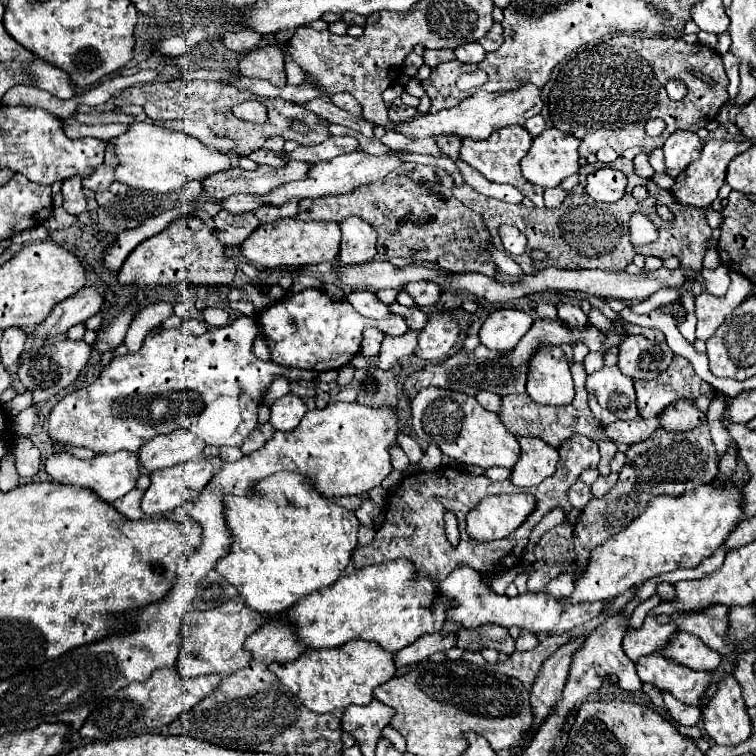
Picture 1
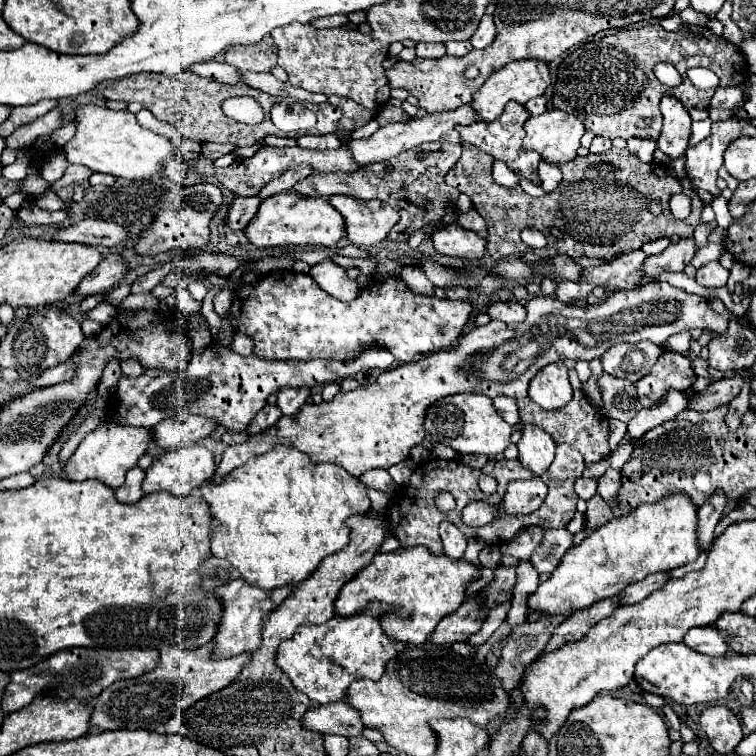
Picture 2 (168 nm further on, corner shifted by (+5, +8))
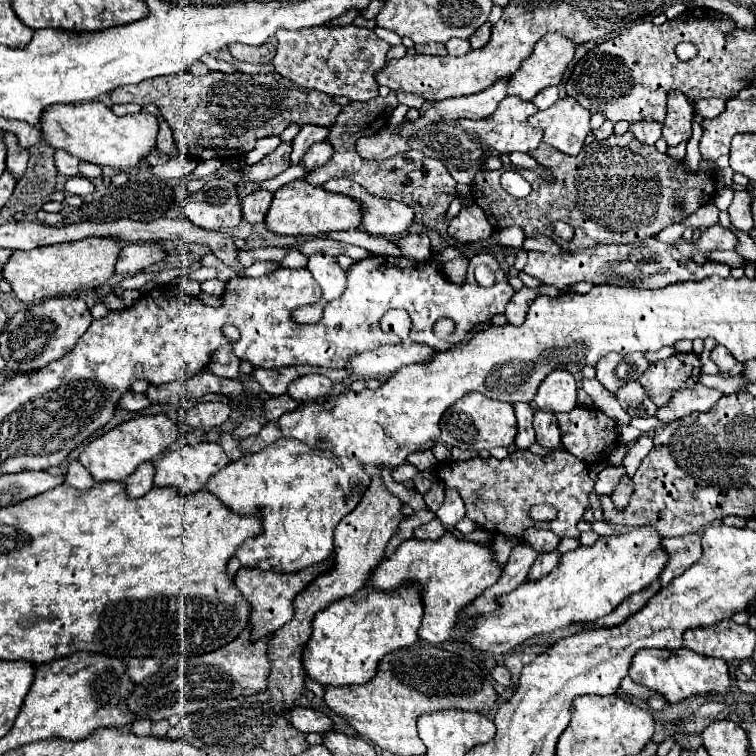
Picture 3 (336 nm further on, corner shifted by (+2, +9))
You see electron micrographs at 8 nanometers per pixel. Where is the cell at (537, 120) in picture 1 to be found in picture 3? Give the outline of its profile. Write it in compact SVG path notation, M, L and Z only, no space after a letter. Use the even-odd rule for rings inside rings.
M550 86L550 88L544 88L542 92L538 92L538 96L534 96L532 102L538 106L538 110L544 110L544 108L550 108L556 100L558 100L558 88Z

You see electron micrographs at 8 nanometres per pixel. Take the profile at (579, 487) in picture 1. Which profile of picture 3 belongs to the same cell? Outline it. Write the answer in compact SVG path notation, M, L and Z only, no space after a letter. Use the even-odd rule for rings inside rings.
M608 466L602 472L598 472L596 484L594 484L594 492L596 494L610 494L616 484L620 482L620 478L626 476L626 470L622 466Z

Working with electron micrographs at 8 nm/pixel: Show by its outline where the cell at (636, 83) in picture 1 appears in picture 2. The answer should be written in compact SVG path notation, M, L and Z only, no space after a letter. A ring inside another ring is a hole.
M643 23L633 29L621 29L613 35L605 35L597 41L587 41L567 53L557 67L557 81L553 83L551 97L553 107L579 117L585 123L585 129L597 137L615 139L619 137L619 129L623 129L623 133L635 133L639 139L657 141L663 121L659 101L665 93L675 95L687 111L709 107L715 89L695 89L687 77L689 67L711 69L719 77L721 87L743 85L747 81L749 75L745 73L745 55L737 47L727 41L721 45L721 37L713 35L707 27L681 25L681 29L685 31L665 31L659 23ZM661 61L677 67L683 77L679 87L669 89L659 83L653 67ZM647 117L653 117L653 125L639 129L639 119Z

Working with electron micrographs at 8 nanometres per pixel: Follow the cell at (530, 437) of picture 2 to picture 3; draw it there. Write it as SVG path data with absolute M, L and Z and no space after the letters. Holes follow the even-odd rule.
M536 410L534 414L534 430L536 430L536 438L540 446L546 448L558 448L562 446L560 442L560 428L558 428L558 420L552 412L544 412L544 410Z

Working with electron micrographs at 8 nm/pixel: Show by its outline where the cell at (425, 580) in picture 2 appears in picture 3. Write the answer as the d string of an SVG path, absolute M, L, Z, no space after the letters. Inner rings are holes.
M444 532L438 540L404 540L396 554L388 560L382 560L372 572L370 588L390 590L398 588L406 580L416 580L424 586L424 622L420 626L420 636L432 644L440 644L452 638L458 614L470 602L474 602L486 588L498 582L502 576L502 566L496 562L496 552L490 546L482 546L464 538Z

